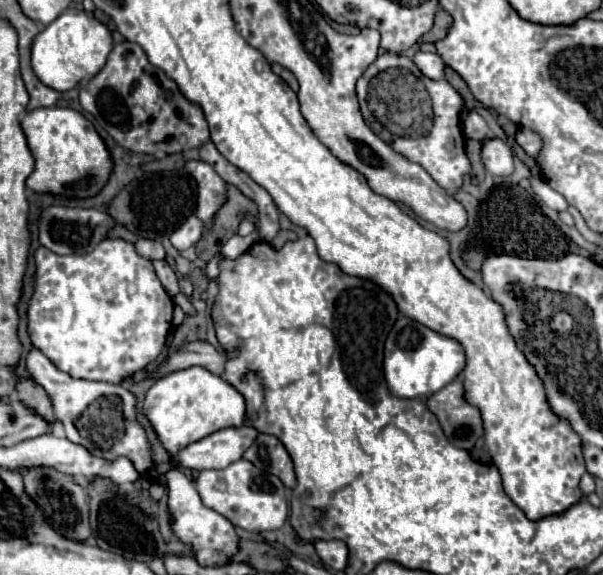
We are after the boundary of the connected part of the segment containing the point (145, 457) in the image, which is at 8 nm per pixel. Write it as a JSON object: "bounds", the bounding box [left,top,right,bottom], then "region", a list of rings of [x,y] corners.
{"bounds":[26,350,152,474],"region":[[[32,350],[26,356],[26,368],[32,378],[48,392],[54,414],[58,422],[62,422],[70,442],[92,450],[92,454],[98,458],[108,458],[108,462],[112,462],[112,458],[126,456],[136,466],[136,470],[140,470],[140,474],[152,466],[152,444],[148,442],[146,430],[136,418],[136,396],[128,388],[108,382],[72,378],[70,374],[58,370],[40,350]]]}

